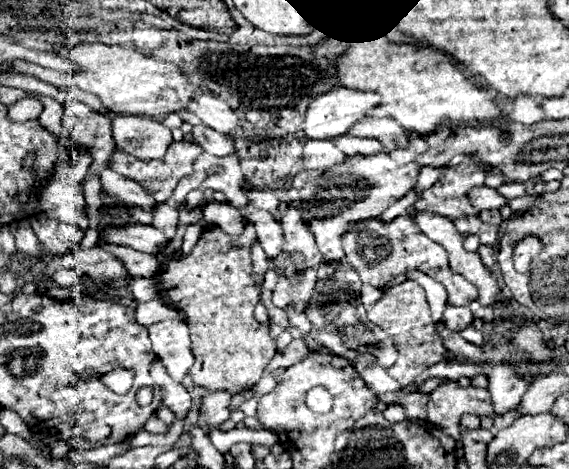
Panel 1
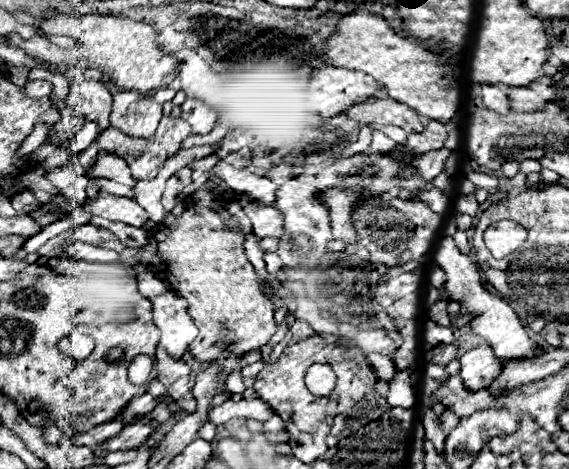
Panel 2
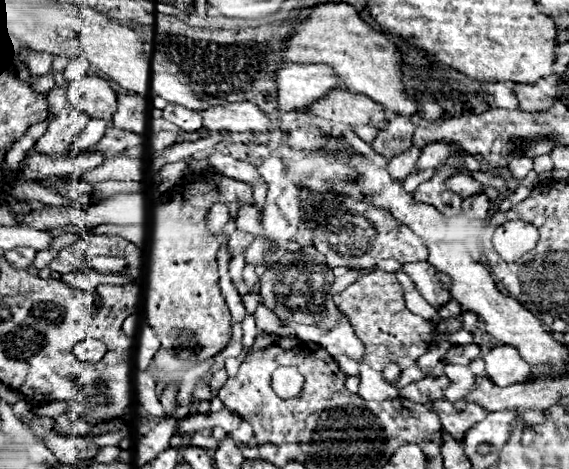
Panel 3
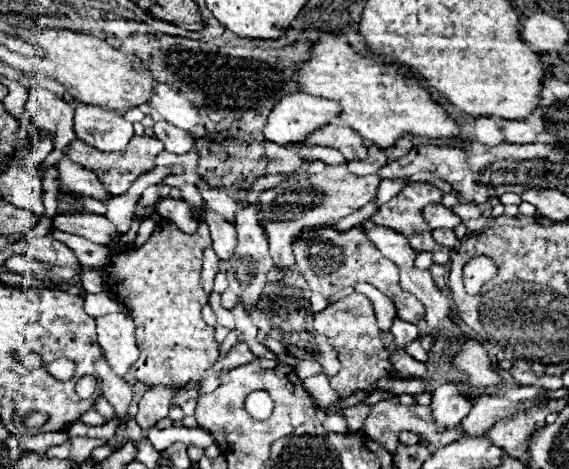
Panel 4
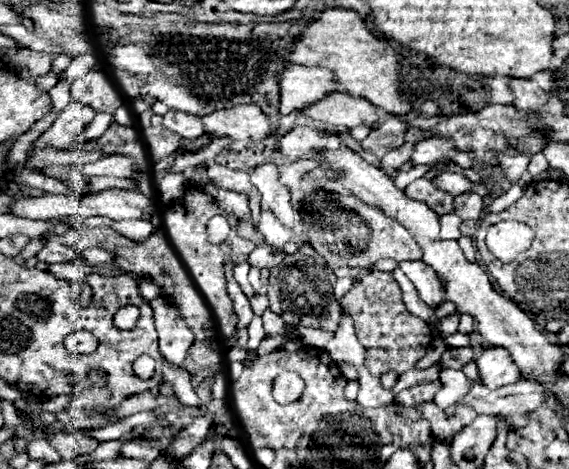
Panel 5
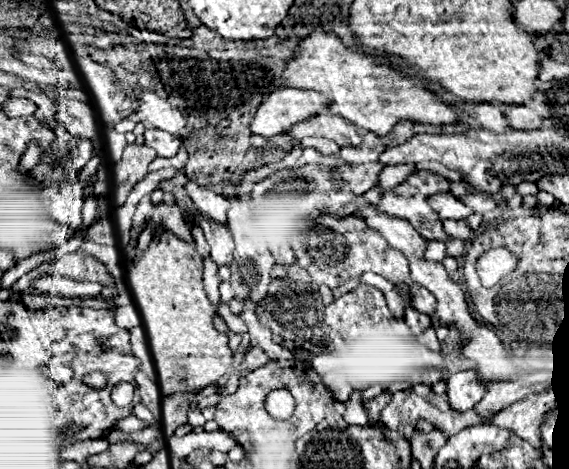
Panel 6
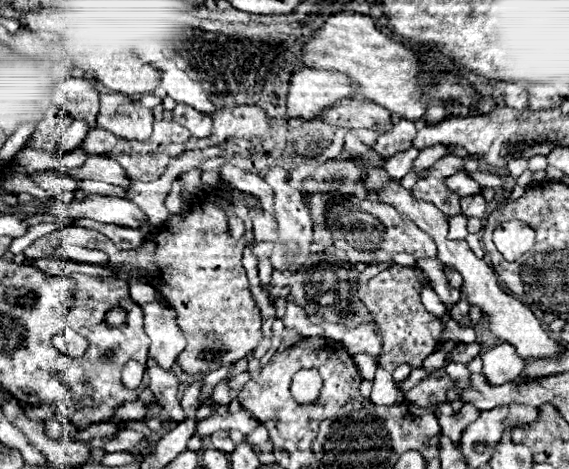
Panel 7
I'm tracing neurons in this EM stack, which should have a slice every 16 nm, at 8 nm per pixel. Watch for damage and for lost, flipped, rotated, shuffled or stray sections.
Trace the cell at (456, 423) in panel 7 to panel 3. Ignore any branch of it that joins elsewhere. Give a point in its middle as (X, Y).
(456, 423)

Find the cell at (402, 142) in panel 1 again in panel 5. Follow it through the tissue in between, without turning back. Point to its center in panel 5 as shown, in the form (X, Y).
(340, 111)

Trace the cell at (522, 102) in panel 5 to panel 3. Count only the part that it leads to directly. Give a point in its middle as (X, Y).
(532, 98)

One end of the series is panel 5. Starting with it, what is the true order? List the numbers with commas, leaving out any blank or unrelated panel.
5, 3, 7, 2, 6, 4, 1

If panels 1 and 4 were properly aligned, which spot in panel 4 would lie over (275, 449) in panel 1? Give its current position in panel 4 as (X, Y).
(211, 451)

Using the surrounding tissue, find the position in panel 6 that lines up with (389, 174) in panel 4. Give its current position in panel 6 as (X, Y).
(389, 162)

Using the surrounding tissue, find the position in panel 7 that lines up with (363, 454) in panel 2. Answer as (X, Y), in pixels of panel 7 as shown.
(348, 457)

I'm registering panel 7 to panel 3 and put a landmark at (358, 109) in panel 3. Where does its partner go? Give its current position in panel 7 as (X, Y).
(364, 114)

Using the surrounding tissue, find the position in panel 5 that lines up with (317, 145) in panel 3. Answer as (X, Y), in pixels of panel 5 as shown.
(309, 147)

